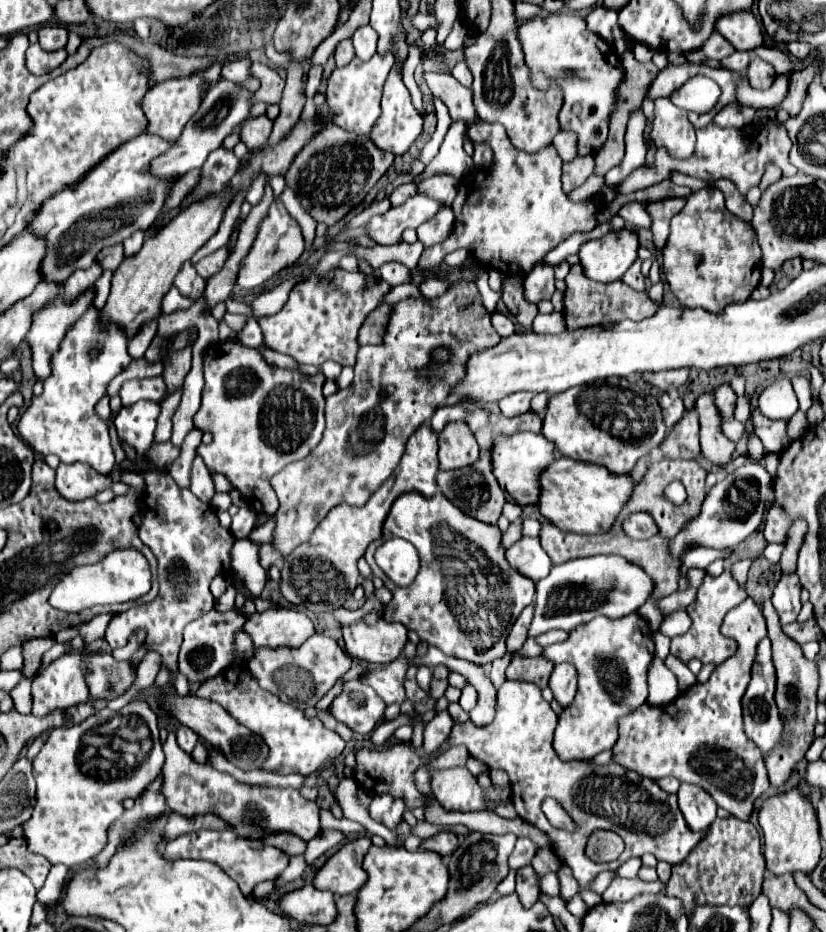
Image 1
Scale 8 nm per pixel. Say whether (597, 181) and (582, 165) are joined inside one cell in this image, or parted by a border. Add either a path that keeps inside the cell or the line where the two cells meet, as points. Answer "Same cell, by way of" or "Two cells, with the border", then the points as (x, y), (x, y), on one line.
Two cells, with the border (568, 195), (576, 191), (576, 189), (579, 188), (579, 186), (582, 186), (594, 173)

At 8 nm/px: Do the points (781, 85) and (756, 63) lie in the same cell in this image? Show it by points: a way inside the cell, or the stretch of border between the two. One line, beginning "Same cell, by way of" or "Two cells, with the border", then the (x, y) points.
Two cells, with the border (745, 74), (748, 78), (749, 84), (753, 88), (759, 90), (767, 90), (767, 88), (770, 88), (773, 85), (773, 82), (776, 80), (776, 73)

